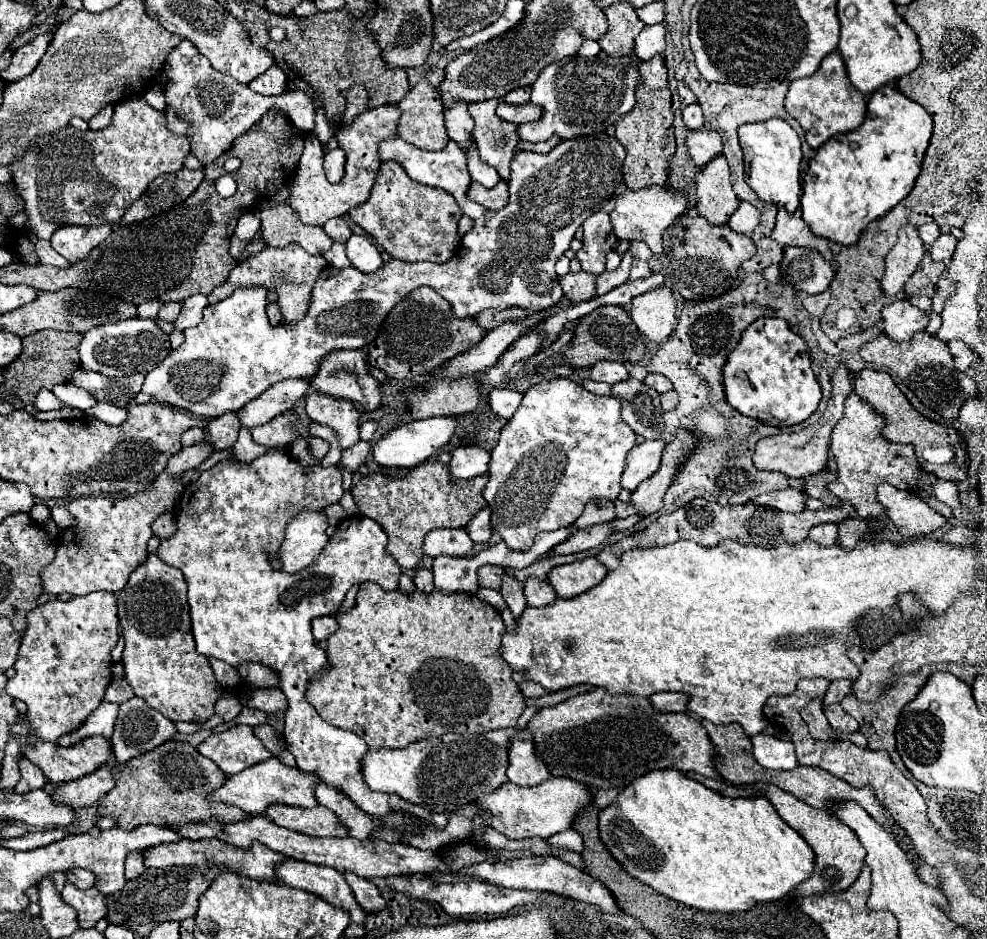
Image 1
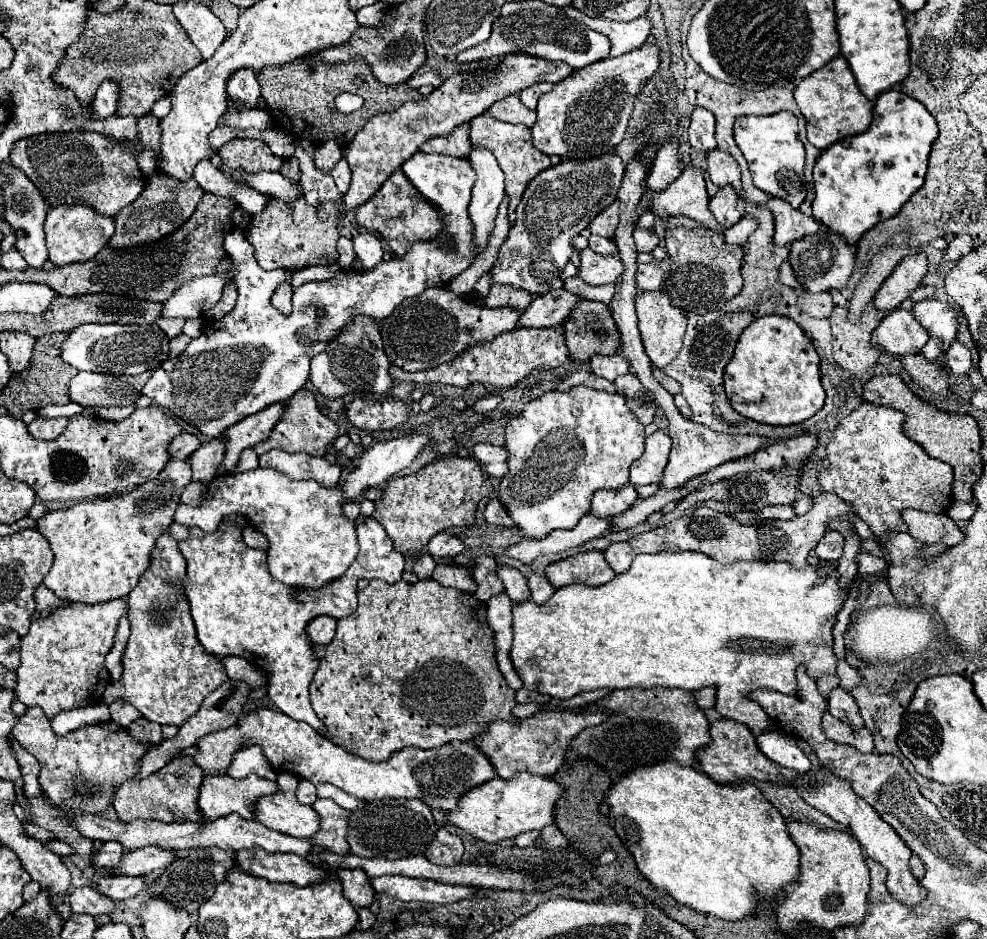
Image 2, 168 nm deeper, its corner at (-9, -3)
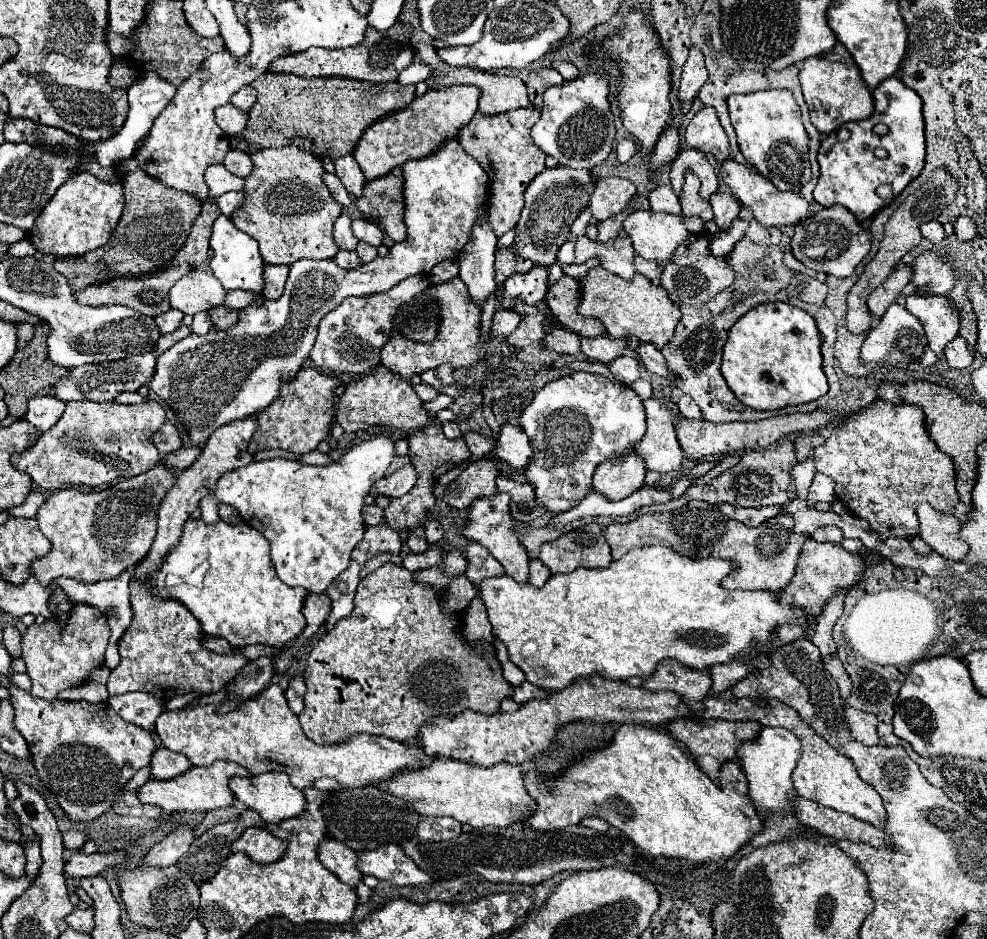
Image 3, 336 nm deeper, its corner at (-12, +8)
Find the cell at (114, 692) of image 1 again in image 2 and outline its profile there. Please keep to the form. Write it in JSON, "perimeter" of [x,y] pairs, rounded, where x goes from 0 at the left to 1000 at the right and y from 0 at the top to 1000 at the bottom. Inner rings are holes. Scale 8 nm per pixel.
{"perimeter":[[[117,745],[114,750],[110,750],[110,758],[112,758],[112,767],[125,775],[129,775],[133,769],[143,765],[143,760],[133,750],[127,750],[125,745]]]}

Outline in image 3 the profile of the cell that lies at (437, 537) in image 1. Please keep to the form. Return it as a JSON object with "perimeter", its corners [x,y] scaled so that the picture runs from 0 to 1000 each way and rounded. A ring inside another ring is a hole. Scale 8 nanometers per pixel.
{"perimeter":[[[434,555],[434,557],[430,559],[430,563],[432,563],[432,574],[434,574],[434,578],[436,578],[436,580],[444,578],[444,576],[450,572],[448,561],[446,561],[444,557],[440,557],[440,555]]]}

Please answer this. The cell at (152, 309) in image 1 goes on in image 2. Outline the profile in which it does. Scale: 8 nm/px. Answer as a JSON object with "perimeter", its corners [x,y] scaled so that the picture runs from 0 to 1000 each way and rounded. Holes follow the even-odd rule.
{"perimeter":[[[229,289],[187,300],[167,322],[165,337],[169,337],[169,339],[187,339],[187,341],[208,337],[224,319],[226,305],[232,301],[234,296],[236,296],[236,292]]]}

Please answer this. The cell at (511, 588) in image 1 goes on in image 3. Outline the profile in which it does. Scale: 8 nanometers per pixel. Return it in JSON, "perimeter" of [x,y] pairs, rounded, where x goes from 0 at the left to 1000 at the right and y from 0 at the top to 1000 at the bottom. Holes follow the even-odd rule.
{"perimeter":[[[503,525],[496,531],[484,531],[476,538],[474,546],[474,561],[466,563],[466,568],[486,580],[490,580],[513,606],[513,612],[517,612],[525,621],[535,621],[535,591],[533,585],[527,580],[525,570],[521,568],[521,559],[517,555],[517,542],[515,542],[517,529],[513,525]]]}

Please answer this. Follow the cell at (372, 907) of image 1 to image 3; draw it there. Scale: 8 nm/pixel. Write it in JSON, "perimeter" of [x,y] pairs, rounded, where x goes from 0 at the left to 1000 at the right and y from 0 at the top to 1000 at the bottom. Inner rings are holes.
{"perimeter":[[[330,894],[328,898],[324,898],[322,913],[328,923],[332,923],[344,938],[353,940],[355,945],[361,945],[369,934],[361,921],[363,908],[340,894]]]}

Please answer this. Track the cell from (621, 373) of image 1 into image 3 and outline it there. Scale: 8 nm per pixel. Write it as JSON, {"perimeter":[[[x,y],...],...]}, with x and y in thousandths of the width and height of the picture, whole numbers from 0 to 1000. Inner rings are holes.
{"perimeter":[[[616,357],[604,359],[604,361],[590,359],[588,363],[590,363],[590,376],[596,382],[608,384],[612,389],[620,387],[624,380],[630,380],[634,372],[634,361],[618,361]]]}

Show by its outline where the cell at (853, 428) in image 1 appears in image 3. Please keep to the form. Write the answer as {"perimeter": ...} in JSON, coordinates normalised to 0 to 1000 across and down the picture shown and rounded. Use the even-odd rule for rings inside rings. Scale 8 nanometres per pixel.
{"perimeter":[[[888,425],[883,431],[861,440],[843,457],[837,472],[825,478],[825,493],[829,504],[847,512],[847,529],[867,551],[877,553],[892,574],[930,570],[928,538],[934,534],[944,536],[954,546],[963,546],[971,534],[965,487],[952,482],[940,465],[930,431],[906,431]]]}

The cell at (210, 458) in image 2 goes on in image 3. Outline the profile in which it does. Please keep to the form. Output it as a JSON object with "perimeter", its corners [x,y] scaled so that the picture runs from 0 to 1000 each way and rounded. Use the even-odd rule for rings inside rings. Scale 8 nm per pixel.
{"perimeter":[[[203,474],[184,476],[184,478],[176,480],[176,482],[166,485],[164,491],[166,491],[168,497],[172,497],[172,499],[182,499],[182,502],[184,502],[184,499],[188,499],[190,495],[195,495],[195,493],[201,489],[203,482],[205,482],[205,476],[203,476]]]}

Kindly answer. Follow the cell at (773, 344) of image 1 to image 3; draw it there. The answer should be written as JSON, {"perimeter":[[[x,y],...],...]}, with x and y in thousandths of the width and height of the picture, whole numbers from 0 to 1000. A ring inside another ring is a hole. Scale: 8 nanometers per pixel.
{"perimeter":[[[774,323],[760,329],[738,355],[732,380],[732,399],[744,421],[768,438],[821,429],[839,419],[833,395],[831,355],[827,342],[800,323]]]}

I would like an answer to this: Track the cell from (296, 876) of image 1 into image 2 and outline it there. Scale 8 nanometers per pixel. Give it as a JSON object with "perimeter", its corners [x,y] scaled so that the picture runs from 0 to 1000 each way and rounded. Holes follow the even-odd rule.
{"perimeter":[[[264,903],[244,905],[240,912],[240,920],[262,935],[273,939],[297,939],[301,944],[311,944],[315,939],[329,937],[329,927],[313,920],[309,914],[301,909],[287,909],[287,907],[266,907]]]}

